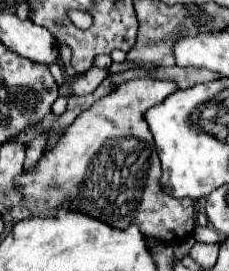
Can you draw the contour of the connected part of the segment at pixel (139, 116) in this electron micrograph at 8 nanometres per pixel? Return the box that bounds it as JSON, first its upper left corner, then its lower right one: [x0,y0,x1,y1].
[17,80,193,242]

